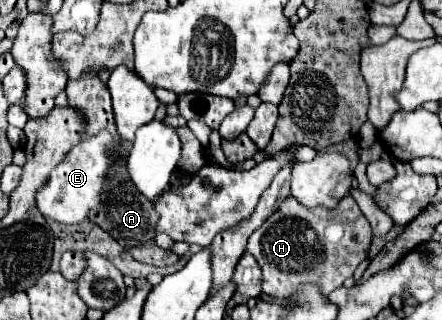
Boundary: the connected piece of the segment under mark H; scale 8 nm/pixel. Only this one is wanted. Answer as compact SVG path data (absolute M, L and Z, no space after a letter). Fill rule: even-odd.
M288 196L276 214L272 214L252 236L248 242L248 252L256 258L256 262L262 268L262 292L272 298L288 298L296 292L302 284L316 284L320 286L322 294L330 294L332 290L340 288L346 278L352 278L356 266L368 258L372 244L372 228L366 222L364 214L358 210L358 204L352 196L344 196L340 204L332 210L312 210L306 206L300 206L298 200Z

